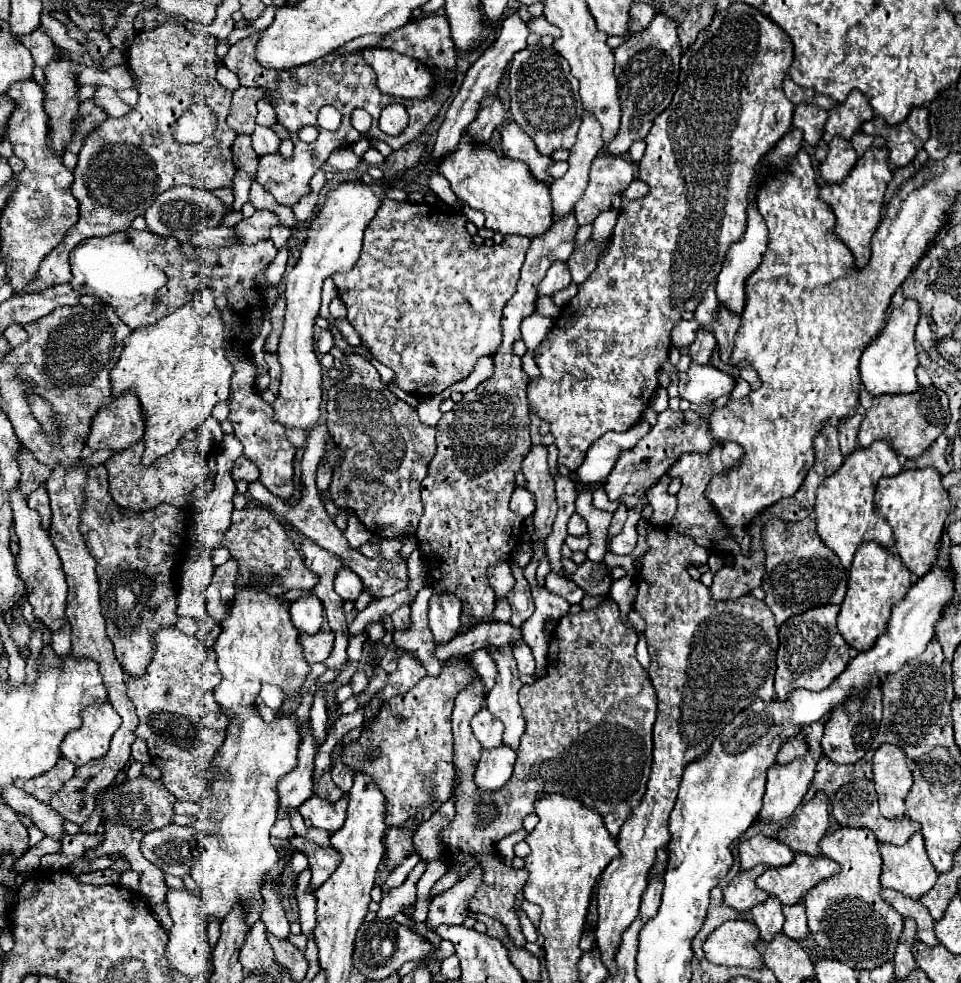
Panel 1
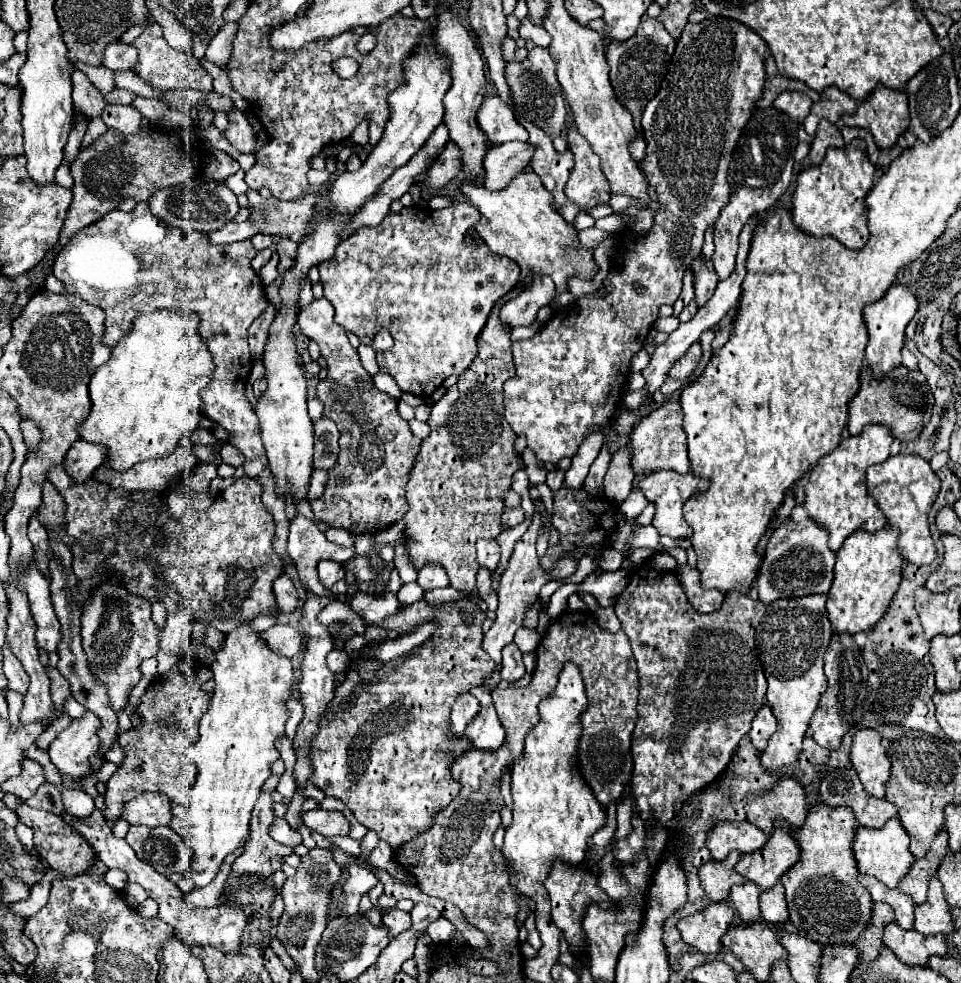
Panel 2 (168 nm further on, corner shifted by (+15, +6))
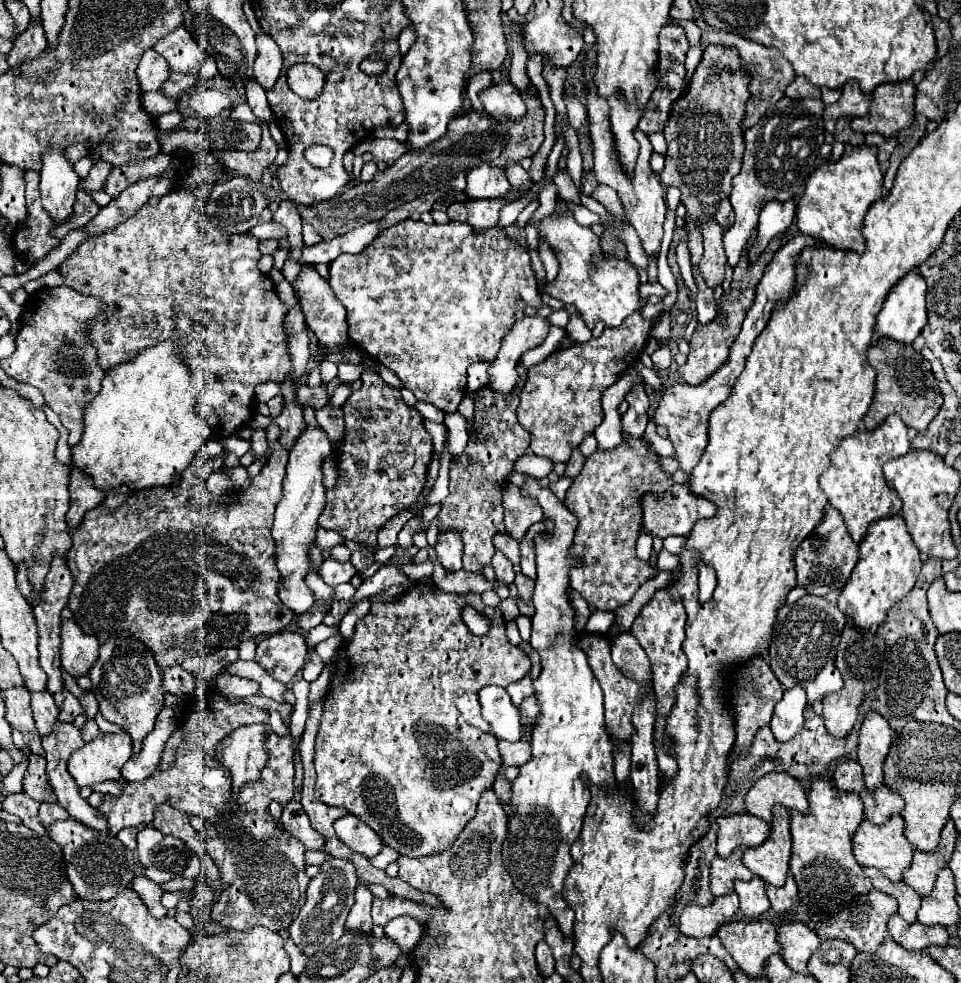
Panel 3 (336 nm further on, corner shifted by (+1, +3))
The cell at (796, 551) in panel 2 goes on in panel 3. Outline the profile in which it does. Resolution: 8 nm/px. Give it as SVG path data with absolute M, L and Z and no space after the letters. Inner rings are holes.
M835 508L825 510L823 524L819 524L811 536L807 536L795 552L795 570L797 570L797 586L807 588L809 594L825 596L831 590L841 590L857 564L857 544L851 540L843 516Z

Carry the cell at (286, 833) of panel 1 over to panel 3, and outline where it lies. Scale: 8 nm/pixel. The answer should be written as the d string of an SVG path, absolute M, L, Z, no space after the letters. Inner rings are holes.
M291 800L285 808L283 808L283 816L281 816L281 824L283 828L293 834L295 838L299 838L307 850L321 850L325 840L319 832L315 832L307 820L307 814L303 812L303 806L295 800Z

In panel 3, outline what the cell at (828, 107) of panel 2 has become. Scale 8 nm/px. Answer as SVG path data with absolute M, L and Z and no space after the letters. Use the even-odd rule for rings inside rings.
M851 80L843 86L839 102L825 106L825 128L829 132L835 132L837 118L841 118L841 116L855 118L855 116L863 116L865 112L869 112L869 96L861 92L861 88L855 80Z

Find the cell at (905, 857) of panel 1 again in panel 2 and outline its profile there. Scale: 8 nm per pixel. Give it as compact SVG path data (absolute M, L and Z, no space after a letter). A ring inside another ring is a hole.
M895 817L891 821L885 823L885 827L881 829L867 829L867 827L859 827L855 831L855 841L853 841L853 851L857 857L857 867L863 875L875 877L879 879L883 885L887 887L897 887L899 881L909 873L915 857L909 851L909 835L903 829L901 821Z

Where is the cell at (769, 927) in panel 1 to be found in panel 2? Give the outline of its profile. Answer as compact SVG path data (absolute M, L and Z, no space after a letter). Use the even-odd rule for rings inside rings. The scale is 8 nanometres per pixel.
M743 883L743 885L735 885L731 889L731 895L729 895L729 901L733 903L733 907L737 909L739 917L745 921L745 923L755 923L759 921L761 917L761 911L759 911L759 887L755 883Z

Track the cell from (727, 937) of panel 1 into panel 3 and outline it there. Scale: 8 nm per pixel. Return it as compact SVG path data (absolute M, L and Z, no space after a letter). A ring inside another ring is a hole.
M735 892L715 898L709 906L687 906L679 916L679 930L693 938L713 936L721 924L735 916L737 910L739 898Z

